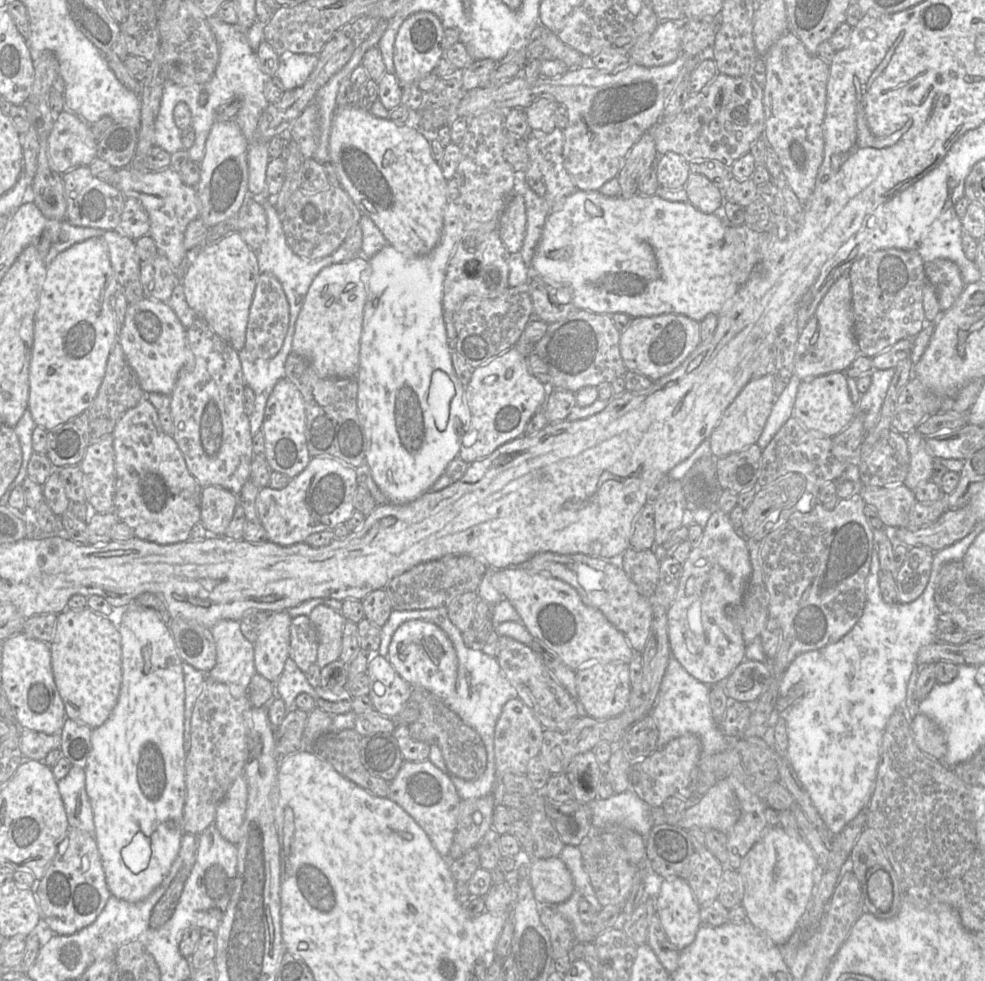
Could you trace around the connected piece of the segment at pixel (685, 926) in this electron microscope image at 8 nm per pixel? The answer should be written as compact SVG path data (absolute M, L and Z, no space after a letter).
M669 877L663 880L657 896L657 909L669 941L680 951L696 938L702 925L700 908L685 879Z

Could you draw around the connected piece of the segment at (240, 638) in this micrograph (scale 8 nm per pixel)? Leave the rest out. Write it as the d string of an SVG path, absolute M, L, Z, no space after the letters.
M221 620L211 630L217 658L206 677L227 684L234 697L248 694L249 684L256 673L254 644L243 635L240 621Z

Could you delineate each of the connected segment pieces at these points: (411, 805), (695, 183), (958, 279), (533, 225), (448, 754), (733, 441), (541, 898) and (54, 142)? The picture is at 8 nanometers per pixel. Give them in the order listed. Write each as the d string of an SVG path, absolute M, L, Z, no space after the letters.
M429 759L420 762L404 760L398 774L390 782L388 797L415 819L438 853L447 857L454 840L461 801L449 775Z
M690 172L685 190L688 202L705 214L714 214L723 205L722 193L707 177Z
M940 258L926 263L924 271L926 282L935 289L941 311L947 311L965 287L959 266Z
M521 179L519 180L519 190L517 192L521 192L524 196L527 213L527 229L520 255L529 268L532 266L532 259L551 208Z
M413 686L410 699L419 705L418 718L408 725L411 737L437 744L448 769L456 776L465 780L478 779L487 767L487 751L478 732L451 710L443 699L423 687Z
M774 375L751 379L723 413L709 440L711 454L716 458L740 452L757 443L775 402Z
M559 856L531 860L529 880L539 904L563 903L574 891L572 875Z
M73 112L56 114L49 133L48 158L60 175L78 166L88 166L97 157L97 143L90 125Z

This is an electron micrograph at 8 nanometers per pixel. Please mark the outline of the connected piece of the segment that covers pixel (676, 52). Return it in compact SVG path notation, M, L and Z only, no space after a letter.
M664 20L651 34L644 34L637 40L629 57L632 63L655 67L672 63L681 54L681 28L672 20Z

